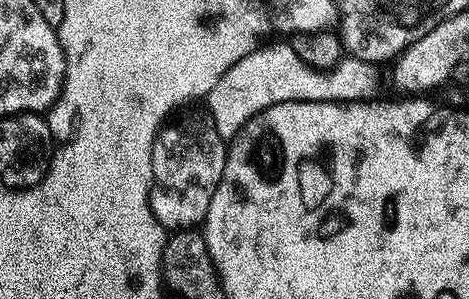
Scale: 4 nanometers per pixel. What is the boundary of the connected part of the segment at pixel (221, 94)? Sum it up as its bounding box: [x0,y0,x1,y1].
[208,40,378,143]

